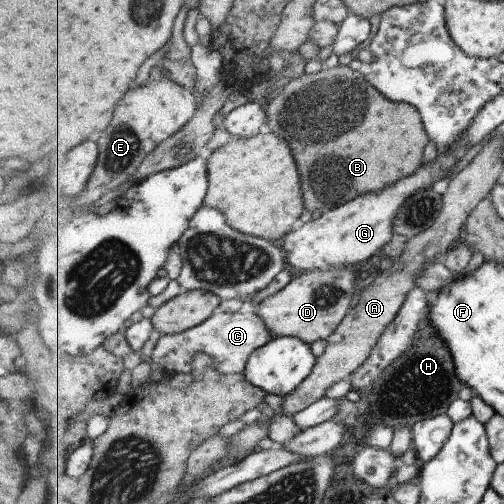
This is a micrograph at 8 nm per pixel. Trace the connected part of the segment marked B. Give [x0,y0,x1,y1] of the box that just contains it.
[265,64,430,214]

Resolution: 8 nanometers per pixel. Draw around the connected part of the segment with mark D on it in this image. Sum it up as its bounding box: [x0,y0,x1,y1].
[255,266,361,344]

